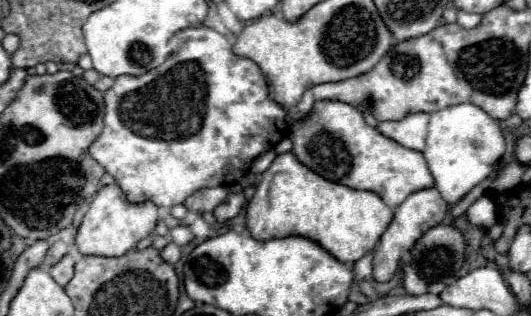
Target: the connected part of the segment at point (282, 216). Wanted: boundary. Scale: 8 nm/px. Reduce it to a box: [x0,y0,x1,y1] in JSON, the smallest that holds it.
[246,152,394,264]

